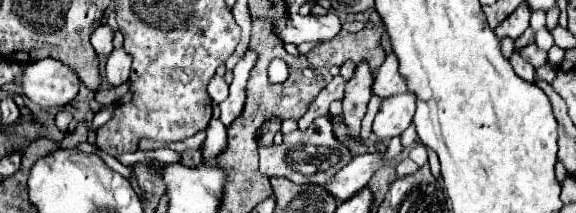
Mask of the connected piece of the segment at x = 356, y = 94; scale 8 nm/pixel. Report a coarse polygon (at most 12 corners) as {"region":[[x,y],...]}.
{"region":[[358,65],[346,83],[344,123],[352,137],[360,133],[372,97],[374,73]]}

